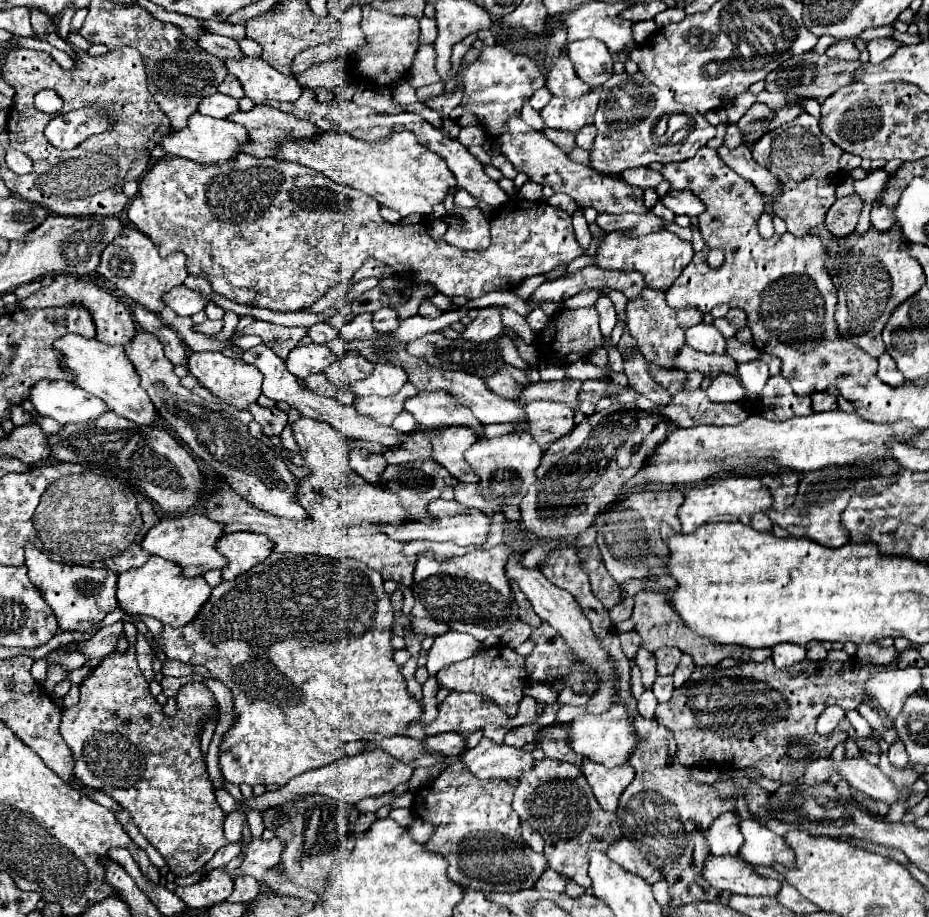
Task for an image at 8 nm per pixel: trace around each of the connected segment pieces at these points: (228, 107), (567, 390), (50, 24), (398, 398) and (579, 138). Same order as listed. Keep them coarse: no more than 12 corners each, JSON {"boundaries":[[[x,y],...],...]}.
{"boundaries":[[[220,93],[202,99],[198,111],[228,119],[240,111],[236,99]],[[582,381],[532,383],[520,405],[536,399],[566,403],[578,409]],[[32,7],[32,29],[38,37],[56,33],[54,17]],[[406,383],[392,397],[376,395],[354,401],[360,415],[376,423],[392,425],[404,411],[404,401],[418,395]],[[588,125],[576,133],[578,147],[590,151],[596,127]]]}

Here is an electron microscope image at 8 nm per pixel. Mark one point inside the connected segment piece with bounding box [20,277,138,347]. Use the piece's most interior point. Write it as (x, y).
(114, 324)

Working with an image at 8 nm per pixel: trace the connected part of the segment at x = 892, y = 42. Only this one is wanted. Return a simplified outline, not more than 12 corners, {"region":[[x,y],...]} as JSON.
{"region":[[872,39],[870,63],[878,65],[900,47],[896,39]]}

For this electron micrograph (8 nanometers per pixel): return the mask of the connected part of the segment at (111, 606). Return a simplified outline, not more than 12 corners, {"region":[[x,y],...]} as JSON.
{"region":[[28,543],[32,583],[60,629],[88,631],[116,609],[118,575],[64,565]]}

